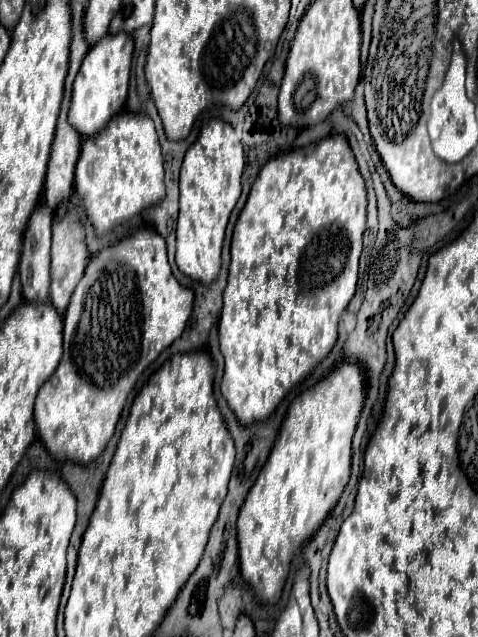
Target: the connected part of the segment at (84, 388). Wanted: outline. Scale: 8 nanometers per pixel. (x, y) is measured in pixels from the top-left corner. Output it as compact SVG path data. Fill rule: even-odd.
M152 227L138 229L130 237L100 251L98 257L90 259L64 315L64 355L48 383L40 389L34 407L34 423L40 439L56 461L84 465L104 453L138 377L168 345L182 335L192 313L192 305L194 293L182 287L172 275L166 255L166 241Z

